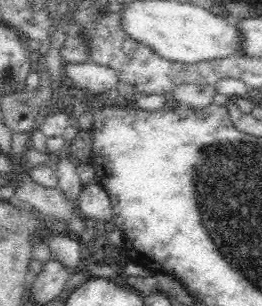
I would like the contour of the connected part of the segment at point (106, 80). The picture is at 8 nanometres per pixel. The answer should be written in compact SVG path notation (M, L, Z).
M92 61L76 64L65 63L64 68L70 81L74 80L74 84L83 89L86 88L92 94L92 97L99 93L102 94L102 92L109 92L112 89L117 90L120 83L115 70Z

